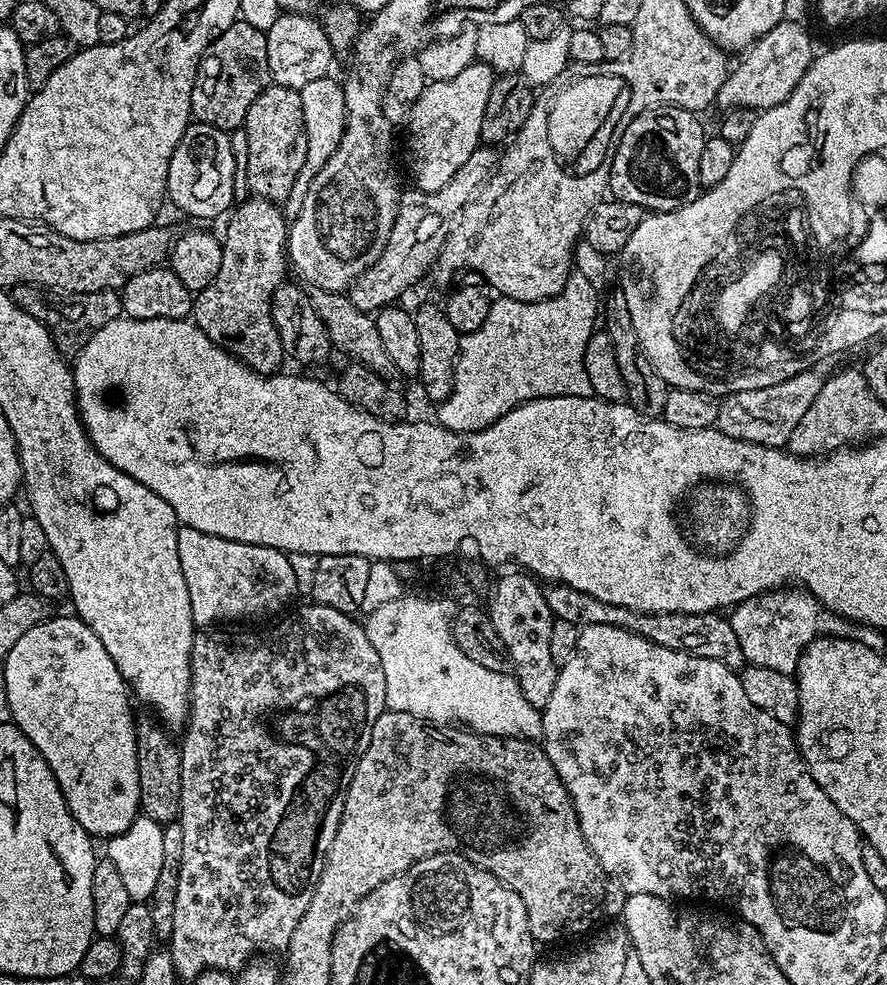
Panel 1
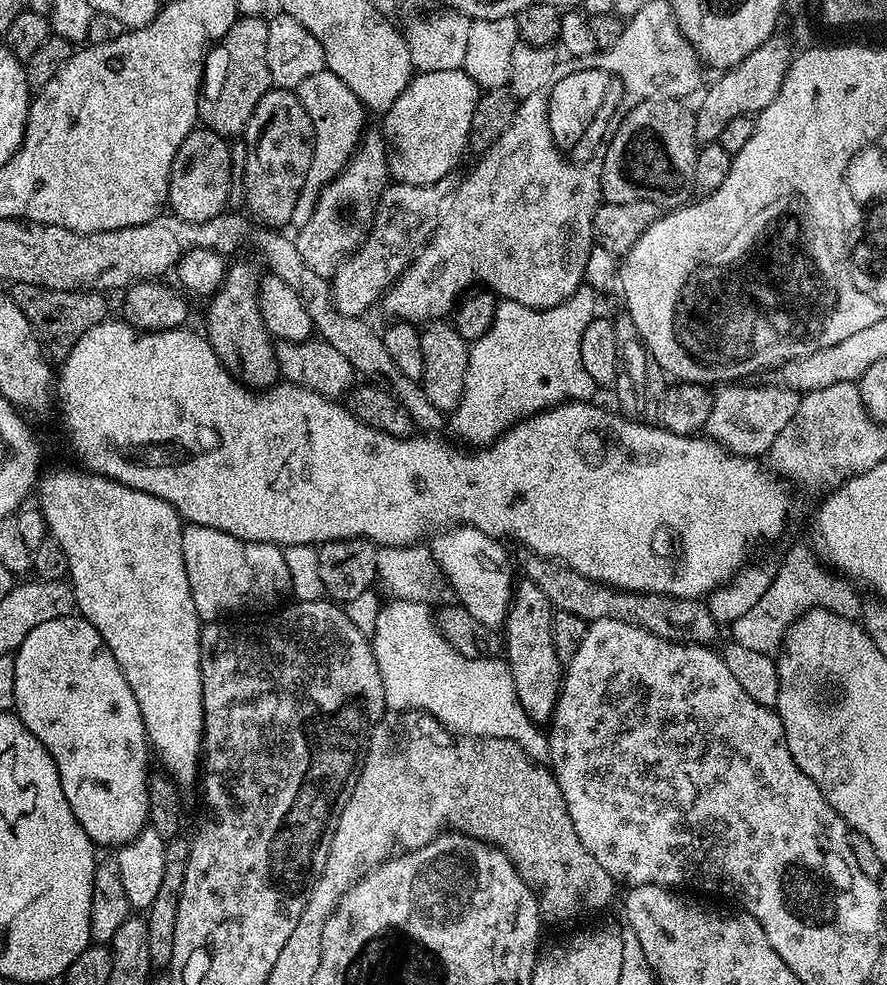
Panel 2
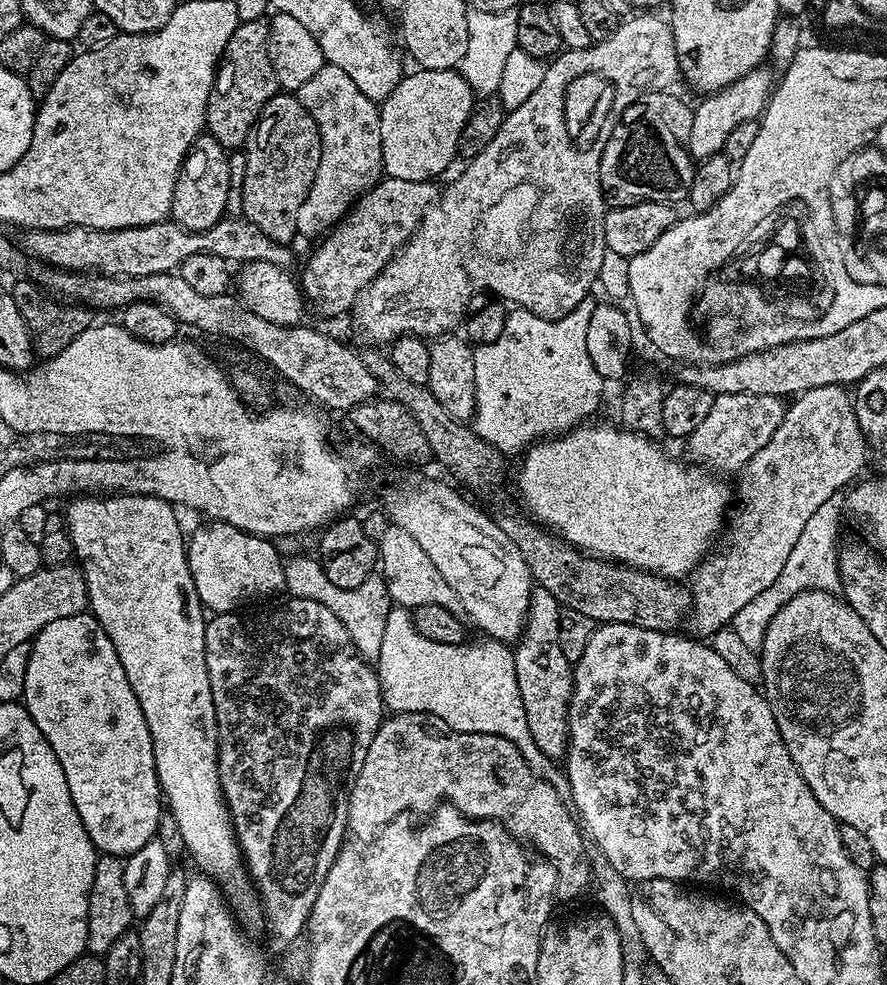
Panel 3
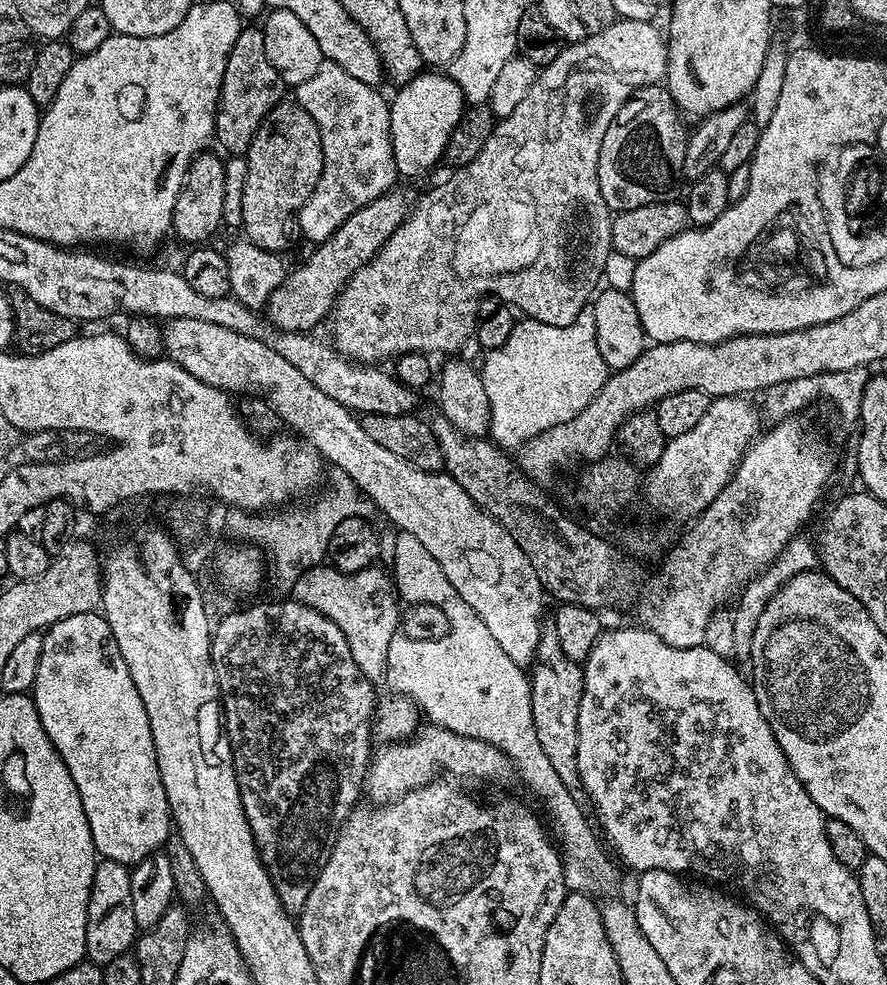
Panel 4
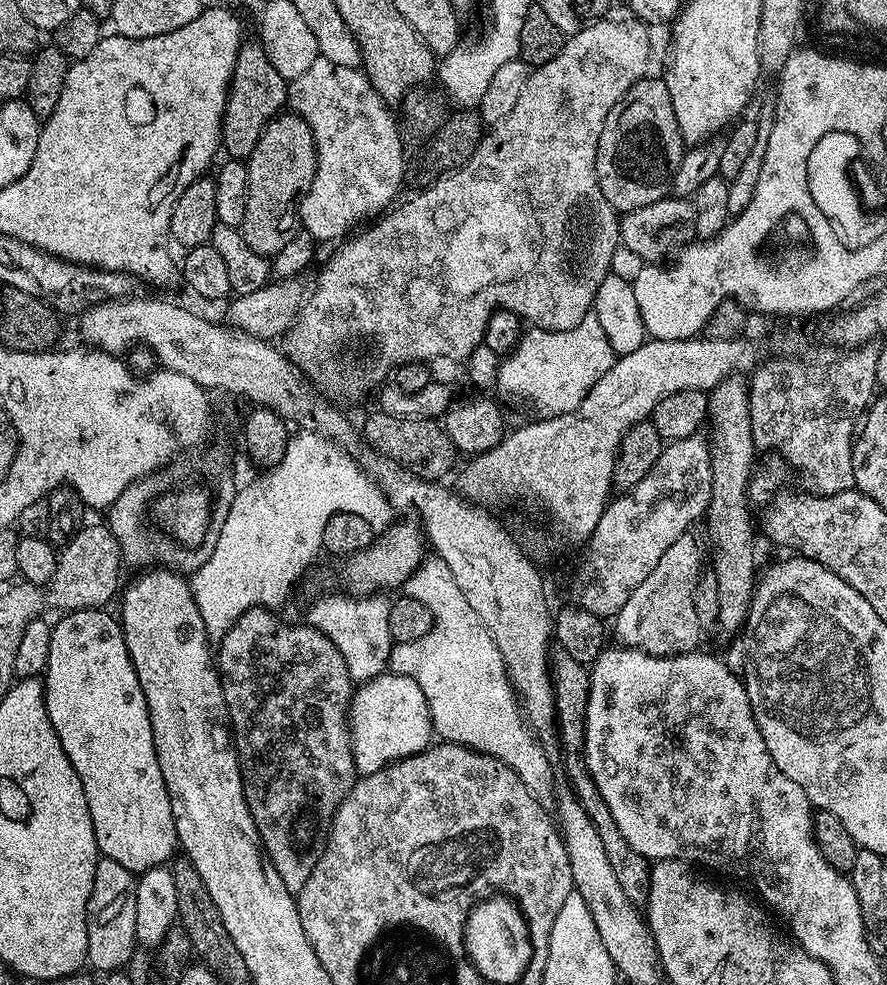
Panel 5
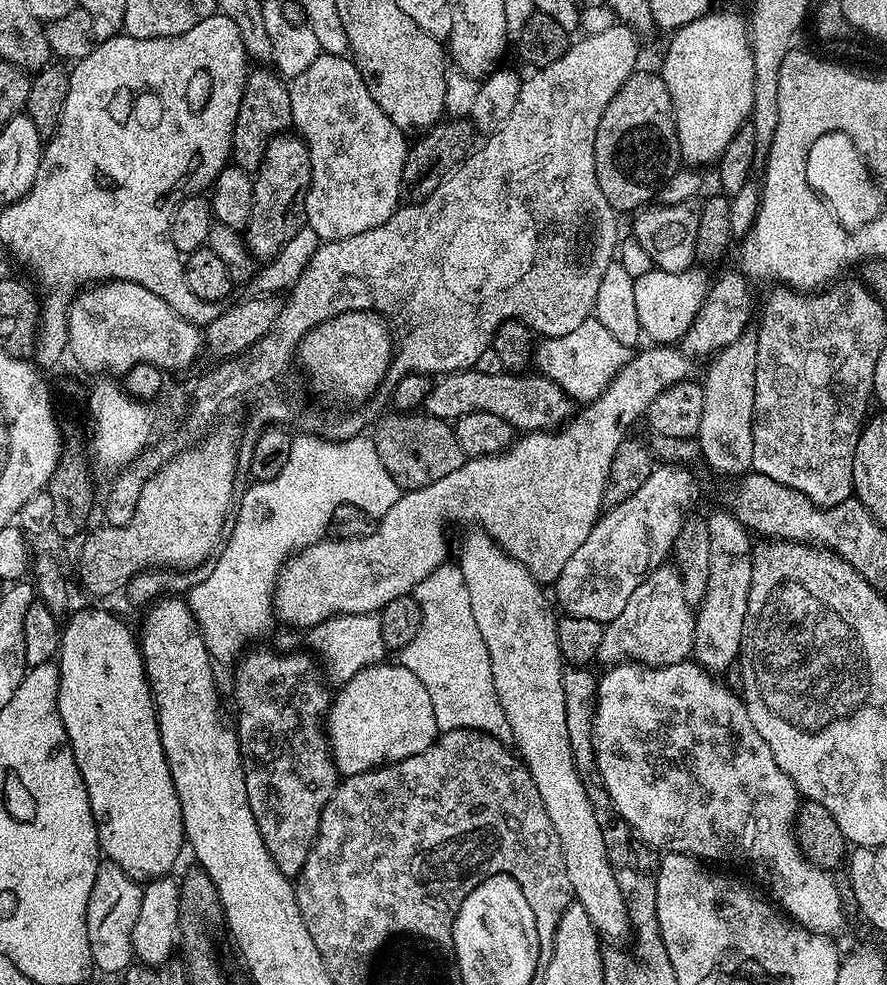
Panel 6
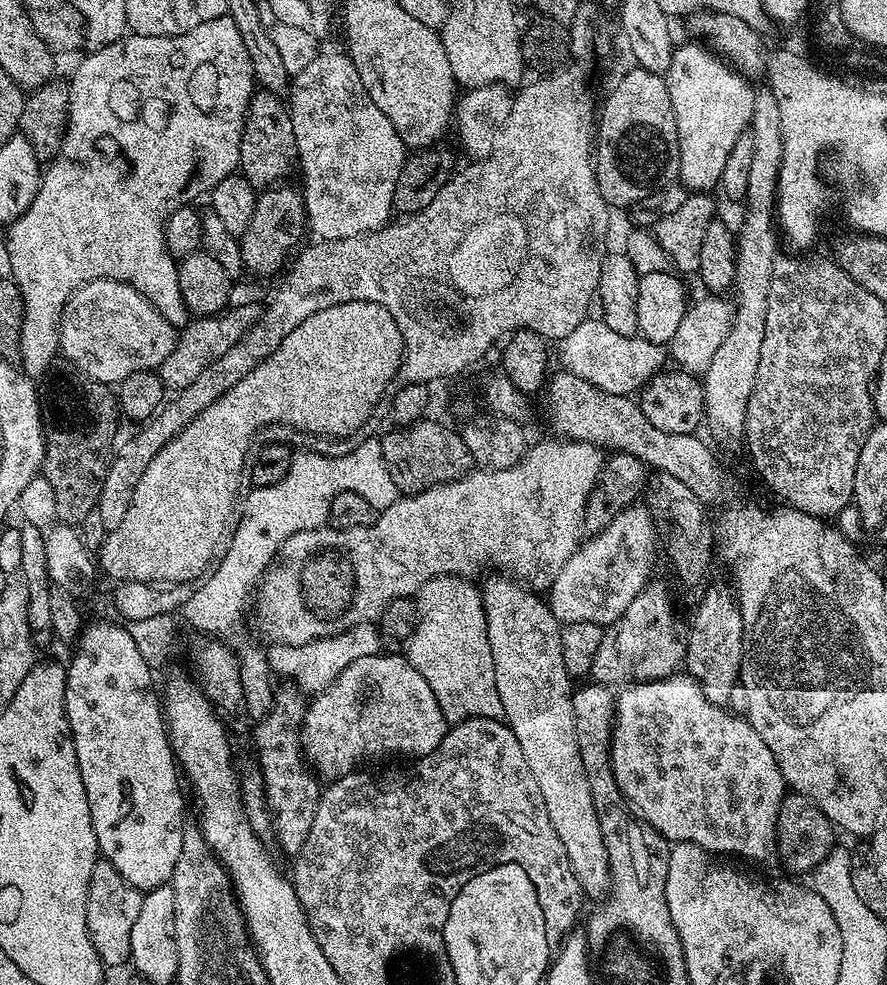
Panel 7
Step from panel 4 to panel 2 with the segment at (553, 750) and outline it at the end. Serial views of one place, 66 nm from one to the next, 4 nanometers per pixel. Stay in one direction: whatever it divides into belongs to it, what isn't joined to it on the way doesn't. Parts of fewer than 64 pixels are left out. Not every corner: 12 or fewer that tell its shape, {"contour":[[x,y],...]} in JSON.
{"contour":[[521,579],[502,625],[522,710],[551,721],[565,665],[553,606]]}

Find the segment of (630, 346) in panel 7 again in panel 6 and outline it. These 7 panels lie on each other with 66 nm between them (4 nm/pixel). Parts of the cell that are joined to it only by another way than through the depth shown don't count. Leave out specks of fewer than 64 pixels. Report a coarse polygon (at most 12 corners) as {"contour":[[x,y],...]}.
{"contour":[[595,318],[534,348],[539,375],[591,402],[630,348]]}

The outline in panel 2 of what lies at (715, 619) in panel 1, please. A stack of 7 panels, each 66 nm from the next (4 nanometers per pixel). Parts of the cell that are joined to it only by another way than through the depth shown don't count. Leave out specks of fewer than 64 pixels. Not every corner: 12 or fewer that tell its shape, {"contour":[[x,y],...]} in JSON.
{"contour":[[545,556],[524,573],[553,609],[672,644],[715,645],[707,603],[621,592]]}

